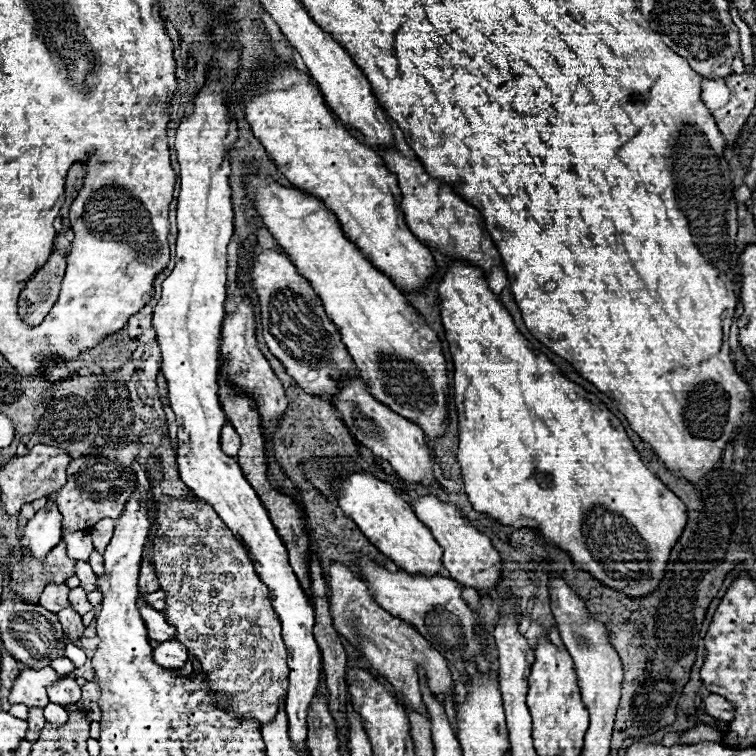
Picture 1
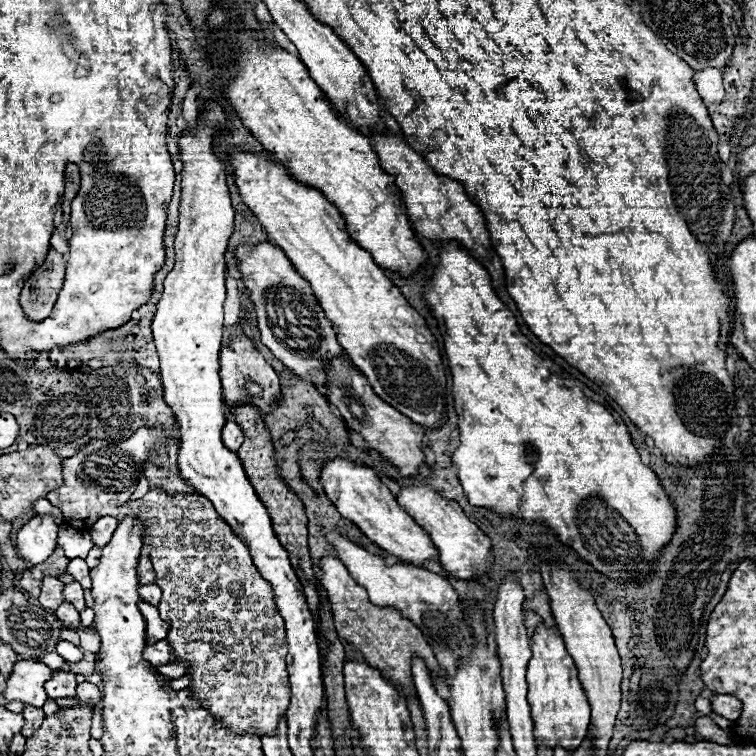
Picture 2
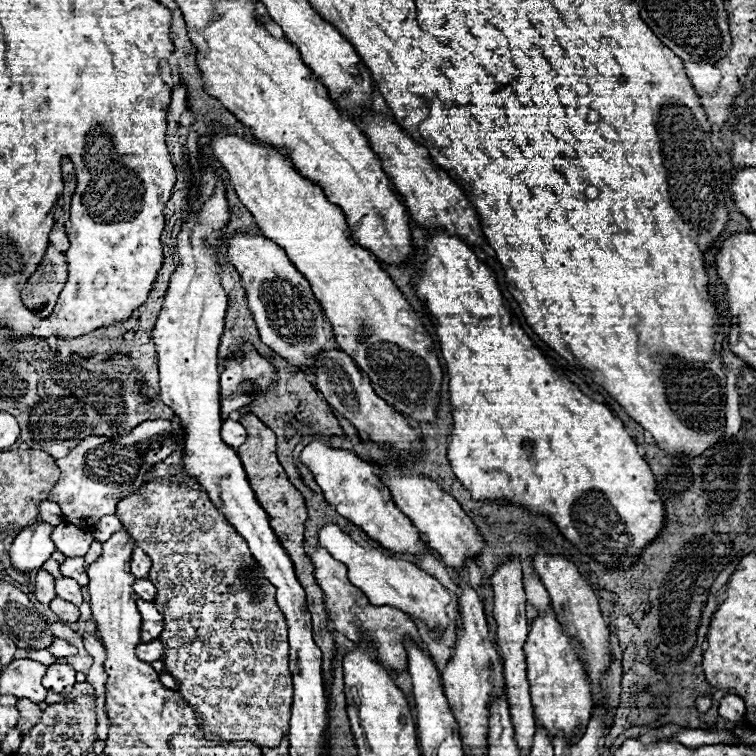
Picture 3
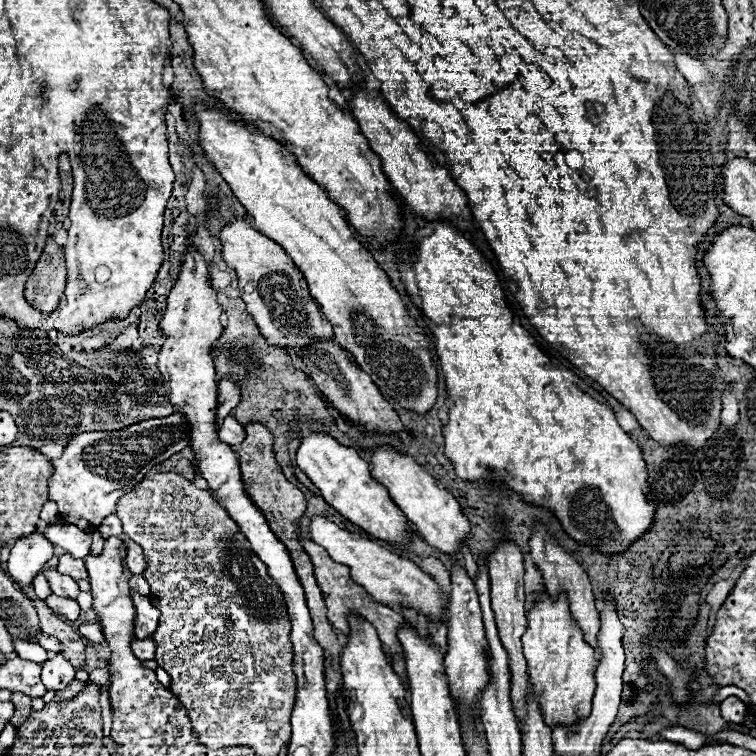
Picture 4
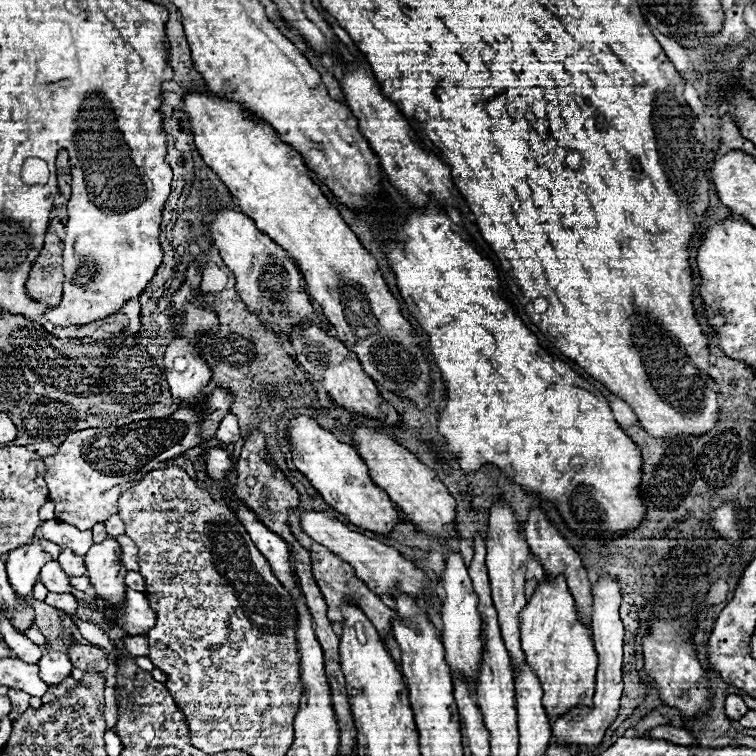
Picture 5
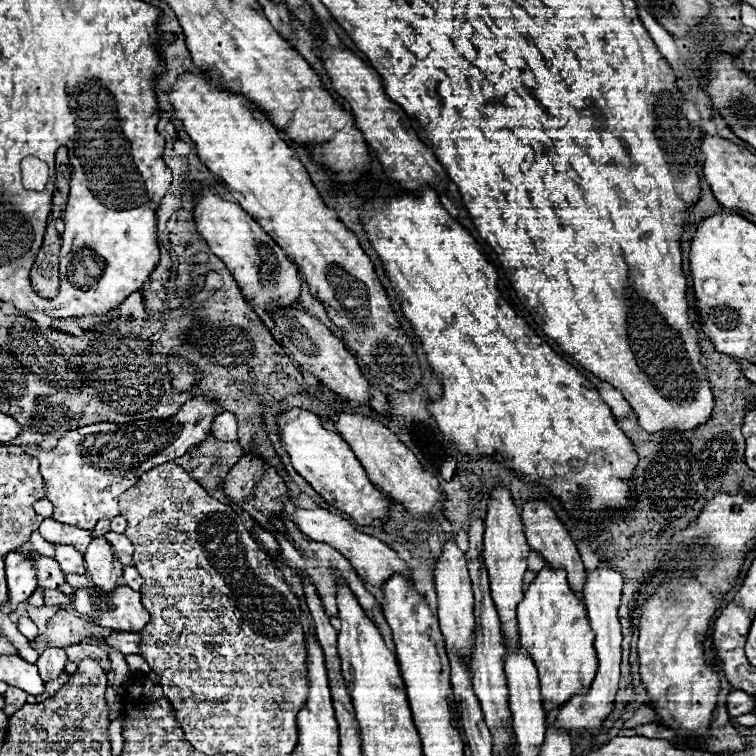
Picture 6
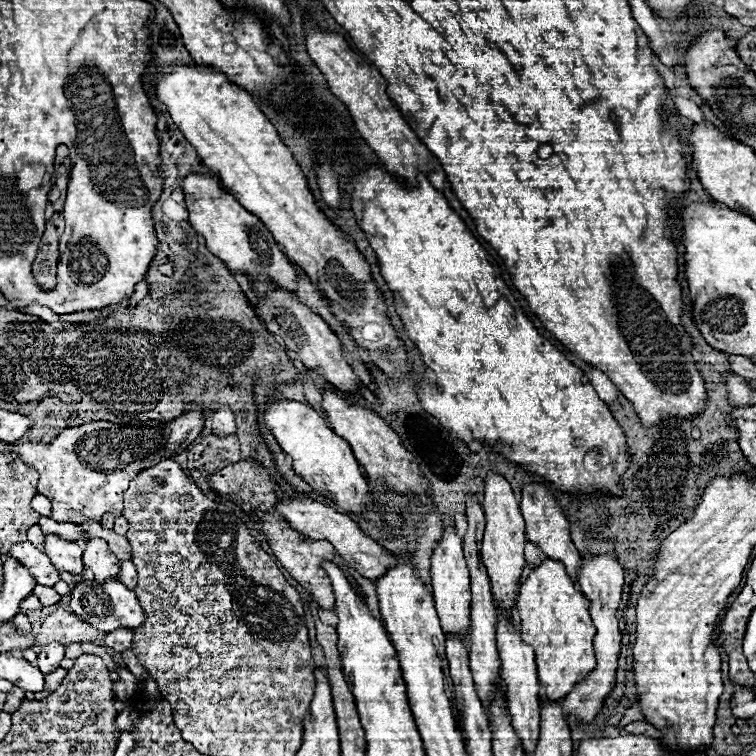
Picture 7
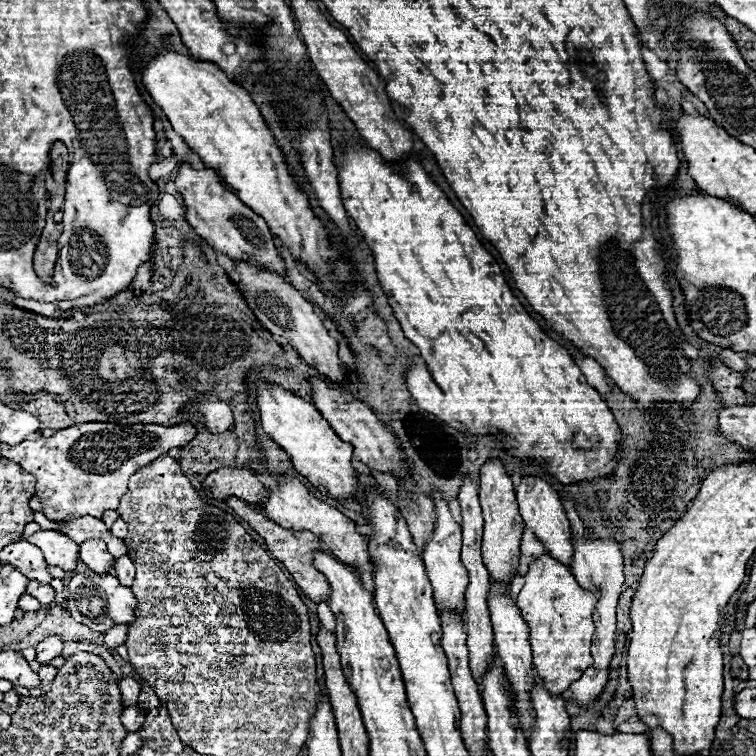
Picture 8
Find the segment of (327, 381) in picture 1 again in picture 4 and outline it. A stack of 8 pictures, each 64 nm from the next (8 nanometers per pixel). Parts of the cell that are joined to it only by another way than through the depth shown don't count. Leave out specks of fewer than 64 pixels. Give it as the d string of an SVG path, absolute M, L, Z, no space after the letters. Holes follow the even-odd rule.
M232 218L218 234L224 262L238 274L238 290L254 316L262 336L280 348L300 350L312 340L332 340L332 324L324 318L318 304L308 292L304 276L290 256L274 240L266 238L252 226L250 218ZM260 282L260 290L258 290Z

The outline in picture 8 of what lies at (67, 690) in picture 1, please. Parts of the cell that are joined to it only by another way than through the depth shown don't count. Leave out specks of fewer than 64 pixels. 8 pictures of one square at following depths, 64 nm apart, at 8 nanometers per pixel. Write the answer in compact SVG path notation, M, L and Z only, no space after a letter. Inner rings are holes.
M48 636L42 642L36 644L36 660L46 666L52 658L62 654L62 638L60 636Z

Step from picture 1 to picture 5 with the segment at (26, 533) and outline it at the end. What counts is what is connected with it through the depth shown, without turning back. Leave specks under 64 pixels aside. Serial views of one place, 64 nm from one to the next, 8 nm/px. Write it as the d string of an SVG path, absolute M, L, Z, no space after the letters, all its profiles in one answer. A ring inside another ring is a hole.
M34 538L32 542L8 552L6 572L12 588L16 588L16 596L26 598L32 594L32 588L38 580L38 572L48 562L50 556L40 548L40 542Z

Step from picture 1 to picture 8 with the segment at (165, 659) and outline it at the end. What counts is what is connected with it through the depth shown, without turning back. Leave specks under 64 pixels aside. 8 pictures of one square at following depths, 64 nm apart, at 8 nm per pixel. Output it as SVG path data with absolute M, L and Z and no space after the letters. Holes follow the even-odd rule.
M118 624L116 628L110 628L108 632L104 632L104 644L108 646L108 648L118 648L120 644L124 644L124 640L126 640L126 626L122 626L122 624Z

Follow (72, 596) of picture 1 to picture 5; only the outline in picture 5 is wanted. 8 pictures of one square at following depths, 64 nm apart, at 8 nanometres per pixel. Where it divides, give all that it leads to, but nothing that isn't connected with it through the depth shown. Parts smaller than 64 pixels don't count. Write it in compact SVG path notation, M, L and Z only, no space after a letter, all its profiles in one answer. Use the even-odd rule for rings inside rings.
M50 560L50 562L44 564L44 568L40 570L40 580L52 592L66 594L66 592L72 590L72 586L68 582L68 576L62 572L62 568L60 568L60 564L56 560Z

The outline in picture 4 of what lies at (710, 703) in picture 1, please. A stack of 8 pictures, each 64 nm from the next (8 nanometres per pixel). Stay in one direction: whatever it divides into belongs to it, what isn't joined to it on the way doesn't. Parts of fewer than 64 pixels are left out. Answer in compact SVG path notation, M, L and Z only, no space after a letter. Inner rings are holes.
M728 696L728 698L720 704L720 708L722 708L724 720L734 722L734 724L740 724L740 722L744 720L746 712L748 712L748 706L746 706L742 700L738 700L736 696Z

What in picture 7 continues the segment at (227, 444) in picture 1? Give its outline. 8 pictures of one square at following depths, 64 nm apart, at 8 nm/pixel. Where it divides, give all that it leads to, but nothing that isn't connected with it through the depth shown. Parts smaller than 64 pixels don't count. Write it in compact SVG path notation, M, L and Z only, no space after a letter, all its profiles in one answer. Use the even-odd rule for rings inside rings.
M224 406L212 410L212 414L210 414L210 428L212 428L212 432L216 432L216 436L234 434L236 432L234 414L228 408L224 408Z

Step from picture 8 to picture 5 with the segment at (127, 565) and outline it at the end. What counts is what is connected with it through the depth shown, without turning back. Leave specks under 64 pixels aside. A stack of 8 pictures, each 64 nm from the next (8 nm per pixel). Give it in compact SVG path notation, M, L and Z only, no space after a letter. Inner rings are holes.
M132 570L126 574L126 586L132 588L132 590L136 590L136 592L144 592L146 590L144 578L138 572L132 572Z

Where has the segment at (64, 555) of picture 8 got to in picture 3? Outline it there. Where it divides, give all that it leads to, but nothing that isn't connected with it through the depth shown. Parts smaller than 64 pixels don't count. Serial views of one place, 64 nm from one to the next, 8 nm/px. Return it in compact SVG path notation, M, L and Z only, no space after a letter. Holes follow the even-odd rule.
M66 558L60 564L60 574L66 578L74 578L78 584L88 586L88 576L86 576L86 562L84 558Z

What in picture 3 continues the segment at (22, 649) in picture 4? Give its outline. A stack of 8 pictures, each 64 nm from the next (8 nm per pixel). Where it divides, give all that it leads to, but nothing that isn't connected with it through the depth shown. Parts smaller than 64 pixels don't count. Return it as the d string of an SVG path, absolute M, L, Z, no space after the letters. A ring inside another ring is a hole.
M26 650L26 656L32 658L32 660L36 660L36 662L42 662L44 666L56 662L56 658L48 650Z

